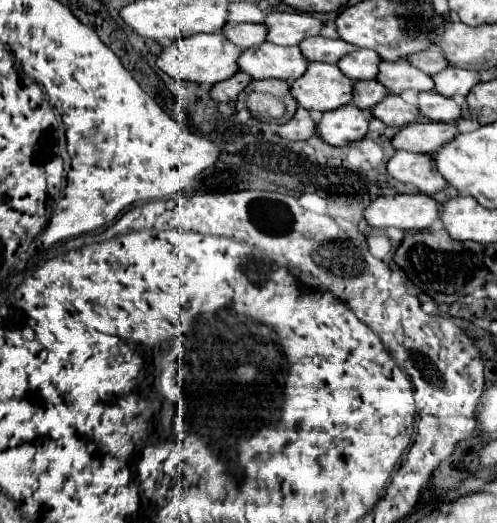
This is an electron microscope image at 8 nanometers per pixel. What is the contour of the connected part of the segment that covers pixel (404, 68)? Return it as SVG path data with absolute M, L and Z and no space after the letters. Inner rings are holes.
M402 60L402 62L382 62L380 74L378 74L376 80L382 82L384 86L388 86L388 90L392 94L400 94L402 90L408 90L408 88L434 90L434 80L428 74L424 74L422 70L408 64L406 60Z

